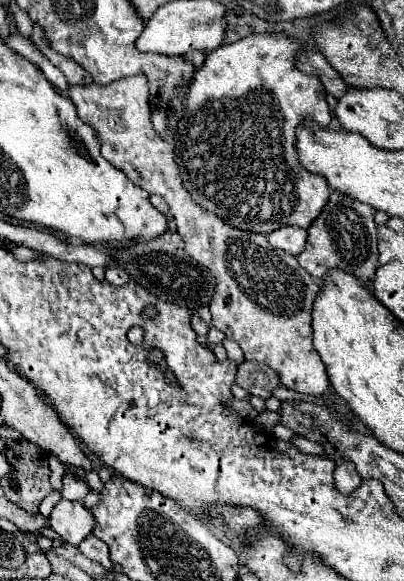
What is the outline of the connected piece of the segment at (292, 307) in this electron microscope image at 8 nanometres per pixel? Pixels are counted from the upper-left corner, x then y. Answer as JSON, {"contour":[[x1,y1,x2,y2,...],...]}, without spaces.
{"contour":[[135,75,135,77,125,77,121,81,113,81,109,85,75,85,69,89,71,101,77,105,77,111,83,119,87,119,89,125,95,127,101,139,101,155,117,165,133,183,143,187,147,193,157,193,161,195,167,205,171,207,177,223,177,233,185,239,185,253,191,255,195,261,205,265,217,285,215,285,215,295,211,299,211,315,213,315,213,325,225,333,225,337,233,339,239,343,239,347,245,353,247,361,259,361,267,363,273,367,281,383,293,391,305,393,305,395,323,395,329,389,329,379,325,373,325,365,319,357,319,353,313,347,311,341,311,307,315,297,319,295,321,287,319,283,299,265,297,257,275,249,269,245,265,235,259,233,249,233,241,231,229,223,225,223,221,217,215,213,203,209,191,199,191,193,183,187,179,167,175,163,173,147,175,143,171,139,161,139,157,131,151,125,151,107,147,103,149,91,147,91,147,79,145,75]]}

